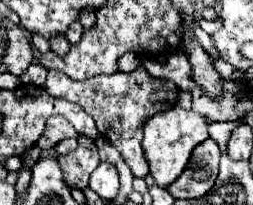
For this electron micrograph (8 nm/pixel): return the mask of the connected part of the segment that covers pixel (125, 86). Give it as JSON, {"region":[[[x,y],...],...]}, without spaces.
{"region":[[[143,67],[131,71],[131,73],[115,73],[115,75],[97,75],[87,81],[75,81],[63,72],[49,71],[47,81],[45,81],[46,91],[53,97],[61,97],[73,103],[79,103],[97,123],[99,135],[107,139],[125,159],[125,163],[131,167],[135,177],[145,177],[149,167],[143,157],[141,149],[141,139],[143,139],[143,125],[149,121],[155,113],[161,113],[169,107],[175,105],[175,95],[177,87],[169,81],[161,81],[153,75],[149,75]]]}

